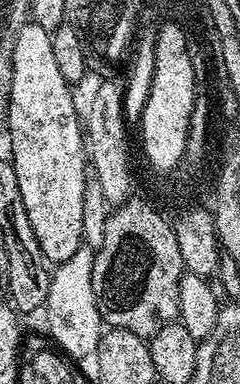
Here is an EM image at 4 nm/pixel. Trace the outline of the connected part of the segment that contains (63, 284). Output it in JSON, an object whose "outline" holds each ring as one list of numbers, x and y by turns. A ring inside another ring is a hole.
{"outline":[[83,246,73,253,69,261,58,264,54,268,55,276,50,276,47,283,47,327,55,338,54,346,66,353,72,360,94,356,99,348,99,338,104,333,105,324,99,316,97,297,93,285,93,261,95,254,86,251],[71,355,72,356,71,356],[75,358,75,359,74,359]]}

